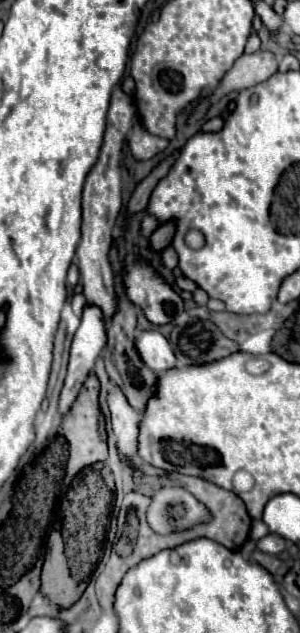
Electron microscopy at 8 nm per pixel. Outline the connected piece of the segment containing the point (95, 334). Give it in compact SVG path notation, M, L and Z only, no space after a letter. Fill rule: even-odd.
M85 305L81 325L71 343L71 357L69 357L69 371L65 377L65 387L61 391L59 413L65 415L73 405L85 377L93 371L93 365L107 343L105 333L105 317L97 305Z

